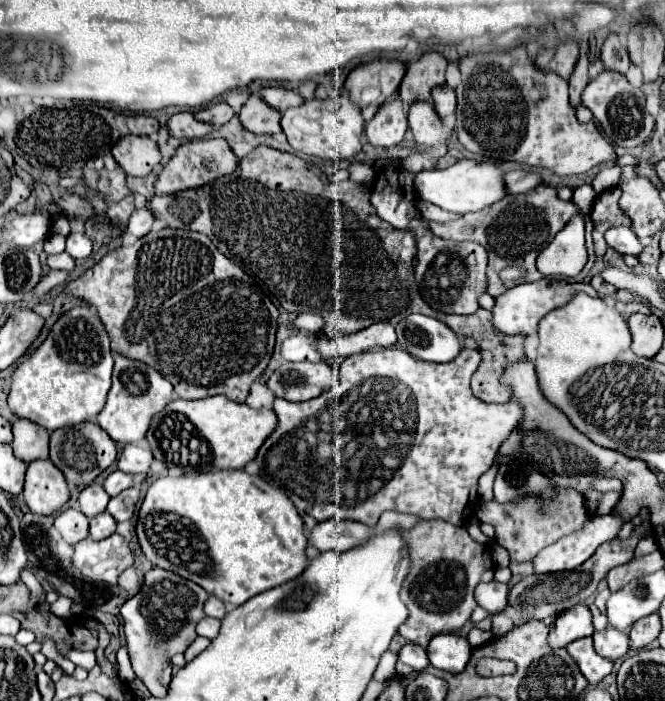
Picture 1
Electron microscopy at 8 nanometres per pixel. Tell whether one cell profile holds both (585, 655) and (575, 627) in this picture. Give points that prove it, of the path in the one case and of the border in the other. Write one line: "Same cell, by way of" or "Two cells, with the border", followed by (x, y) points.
Two cells, with the border (567, 648), (567, 645), (569, 645), (569, 643), (572, 643), (577, 639), (592, 636)

